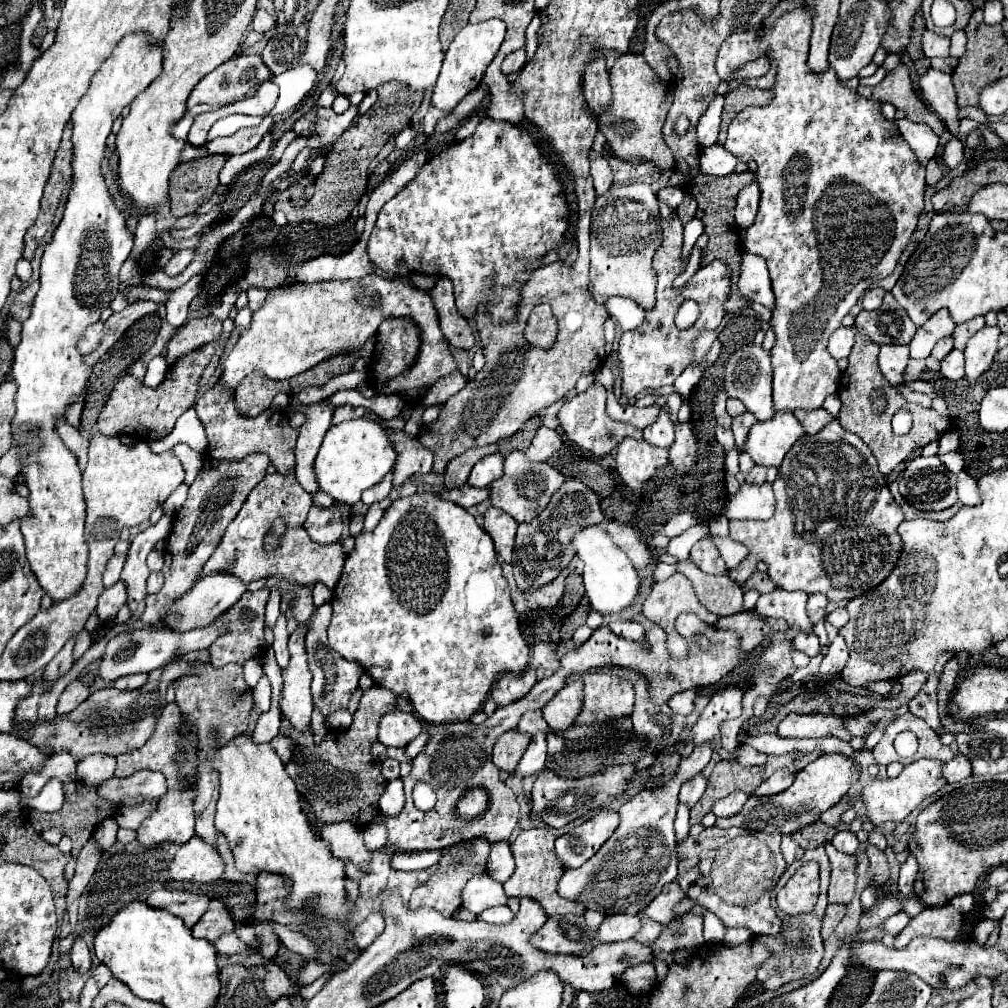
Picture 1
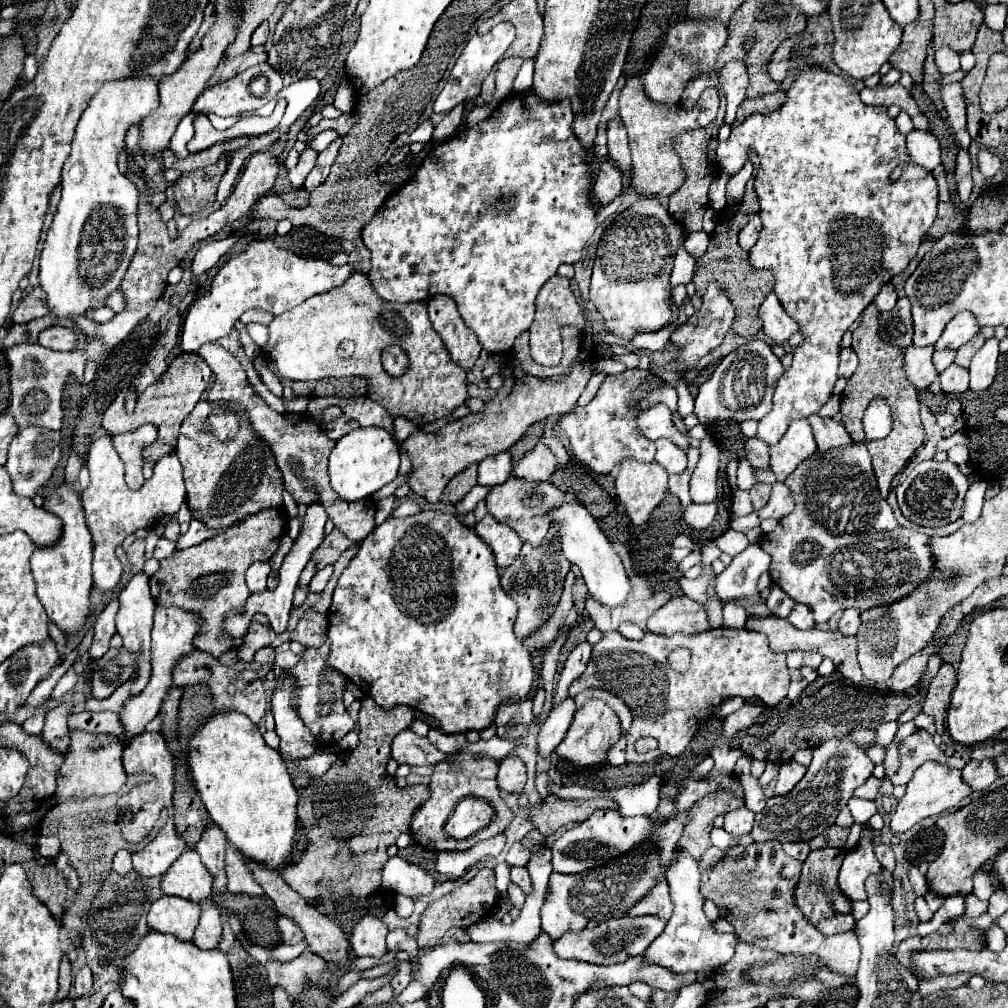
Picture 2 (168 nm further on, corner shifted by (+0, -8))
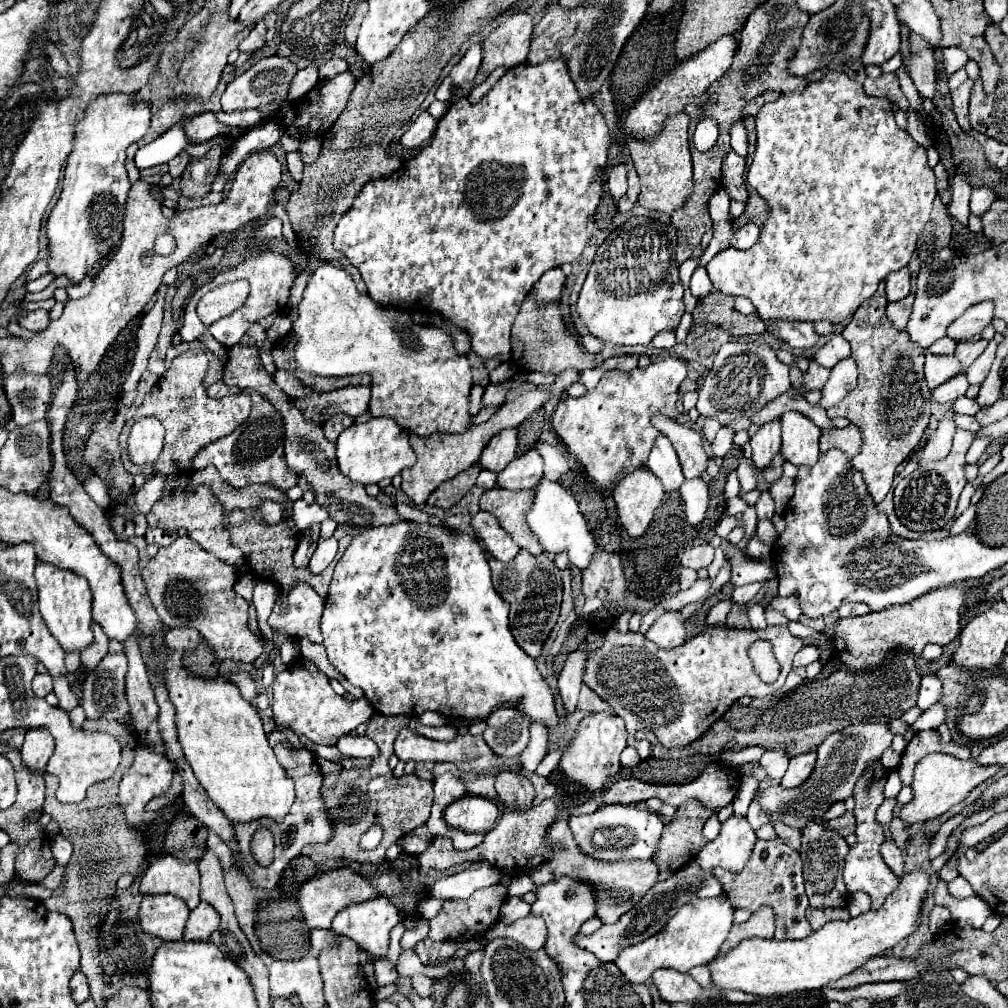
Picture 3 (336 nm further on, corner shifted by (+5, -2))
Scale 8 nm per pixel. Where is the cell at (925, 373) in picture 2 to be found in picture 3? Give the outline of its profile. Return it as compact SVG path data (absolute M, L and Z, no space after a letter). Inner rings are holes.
M926 351L926 367L924 367L924 371L926 371L928 387L936 389L942 383L950 381L952 377L964 373L964 367L960 367L960 361L954 355L938 357L938 355L932 355L930 351Z

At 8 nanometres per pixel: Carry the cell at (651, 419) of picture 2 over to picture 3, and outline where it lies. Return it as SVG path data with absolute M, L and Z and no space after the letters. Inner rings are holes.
M656 415L654 423L672 441L680 457L684 477L686 479L702 477L708 469L708 459L710 459L710 455L704 451L702 435L688 425L680 425L672 419L664 419L664 415Z

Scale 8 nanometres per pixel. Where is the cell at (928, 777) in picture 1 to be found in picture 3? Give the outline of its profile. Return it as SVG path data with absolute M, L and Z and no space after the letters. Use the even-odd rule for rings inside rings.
M932 753L926 755L914 771L914 801L902 807L900 819L906 823L916 823L916 821L930 821L930 819L938 819L940 815L944 815L950 807L962 803L968 793L978 787L980 783L984 783L986 779L994 777L1002 767L996 765L978 765L976 761L962 761L956 759L952 755L944 755L944 753Z

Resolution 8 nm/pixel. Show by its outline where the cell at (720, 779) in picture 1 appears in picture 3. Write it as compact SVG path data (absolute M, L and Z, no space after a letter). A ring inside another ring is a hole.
M688 801L688 803L684 803L684 805L678 807L676 815L672 817L672 821L662 829L662 837L660 837L656 855L652 857L652 861L660 869L660 879L658 881L664 881L668 875L672 875L672 873L680 871L682 867L686 867L690 861L694 861L694 857L698 855L698 851L704 849L704 845L708 841L702 835L702 827L704 827L704 823L708 821L708 817L712 813L714 811L708 811L708 807L700 807L700 803L696 803L696 801Z

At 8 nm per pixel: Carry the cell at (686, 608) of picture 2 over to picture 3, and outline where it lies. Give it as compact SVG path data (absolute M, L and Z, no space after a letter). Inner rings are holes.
M668 611L654 621L644 637L662 649L674 649L686 641L686 627L676 611Z

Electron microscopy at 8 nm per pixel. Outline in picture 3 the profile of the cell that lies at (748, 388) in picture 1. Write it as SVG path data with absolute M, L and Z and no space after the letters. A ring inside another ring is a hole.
M760 341L724 343L714 359L714 367L708 373L696 409L702 417L714 417L720 425L728 425L742 417L754 417L766 403L790 389L790 367L778 361L776 353Z

